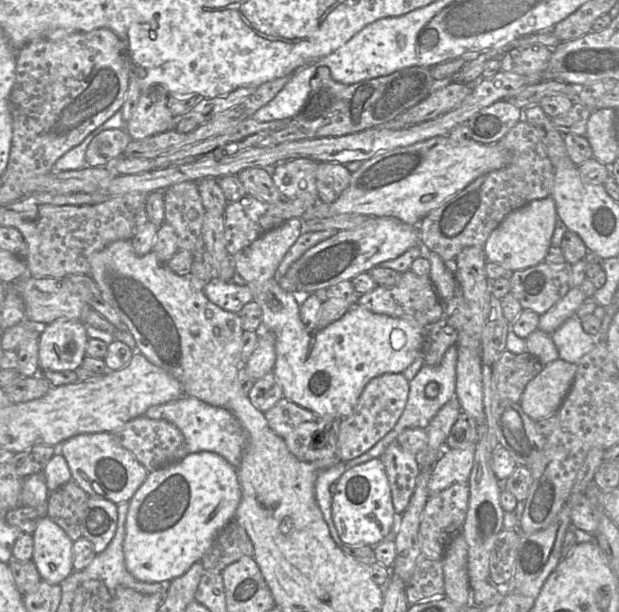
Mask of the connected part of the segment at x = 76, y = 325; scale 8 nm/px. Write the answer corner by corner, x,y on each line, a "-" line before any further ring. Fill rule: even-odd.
58,319
41,327
38,340
41,371
75,371
86,356
86,325
80,320

